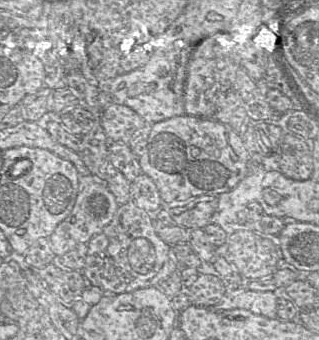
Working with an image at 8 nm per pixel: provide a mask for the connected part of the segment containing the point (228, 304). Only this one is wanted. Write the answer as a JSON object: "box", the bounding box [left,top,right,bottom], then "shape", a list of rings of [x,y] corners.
{"box":[209,287,279,319],"shape":[[[230,287],[228,293],[219,303],[209,308],[219,308],[221,310],[244,309],[257,315],[275,319],[278,318],[276,313],[276,300],[278,296],[279,294],[272,291],[252,291],[246,288]]]}

